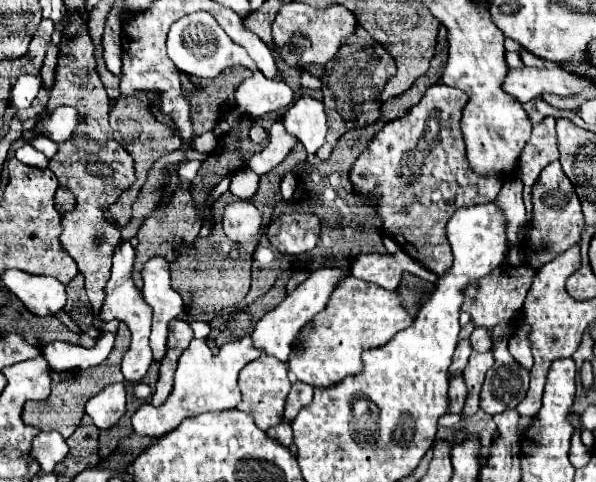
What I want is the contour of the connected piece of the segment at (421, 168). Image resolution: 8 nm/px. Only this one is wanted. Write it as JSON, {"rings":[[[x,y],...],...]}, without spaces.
{"rings":[[[448,85],[430,87],[422,101],[414,105],[404,117],[386,123],[386,127],[372,139],[368,149],[360,153],[350,173],[354,189],[374,199],[376,209],[384,219],[384,231],[402,247],[402,251],[436,275],[444,275],[452,267],[452,249],[446,237],[446,221],[460,207],[494,201],[504,183],[500,175],[480,175],[468,165],[466,145],[460,131],[460,119],[466,103],[468,95],[464,91],[452,89]]]}

